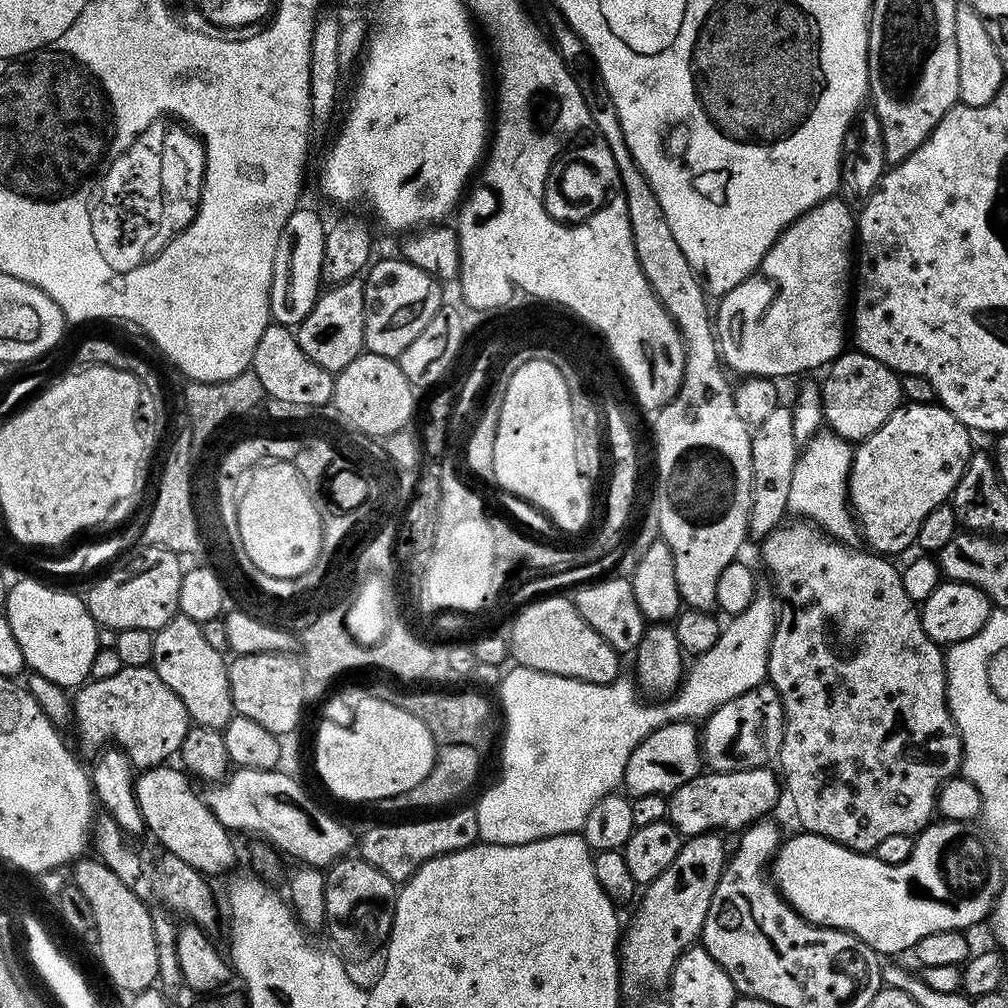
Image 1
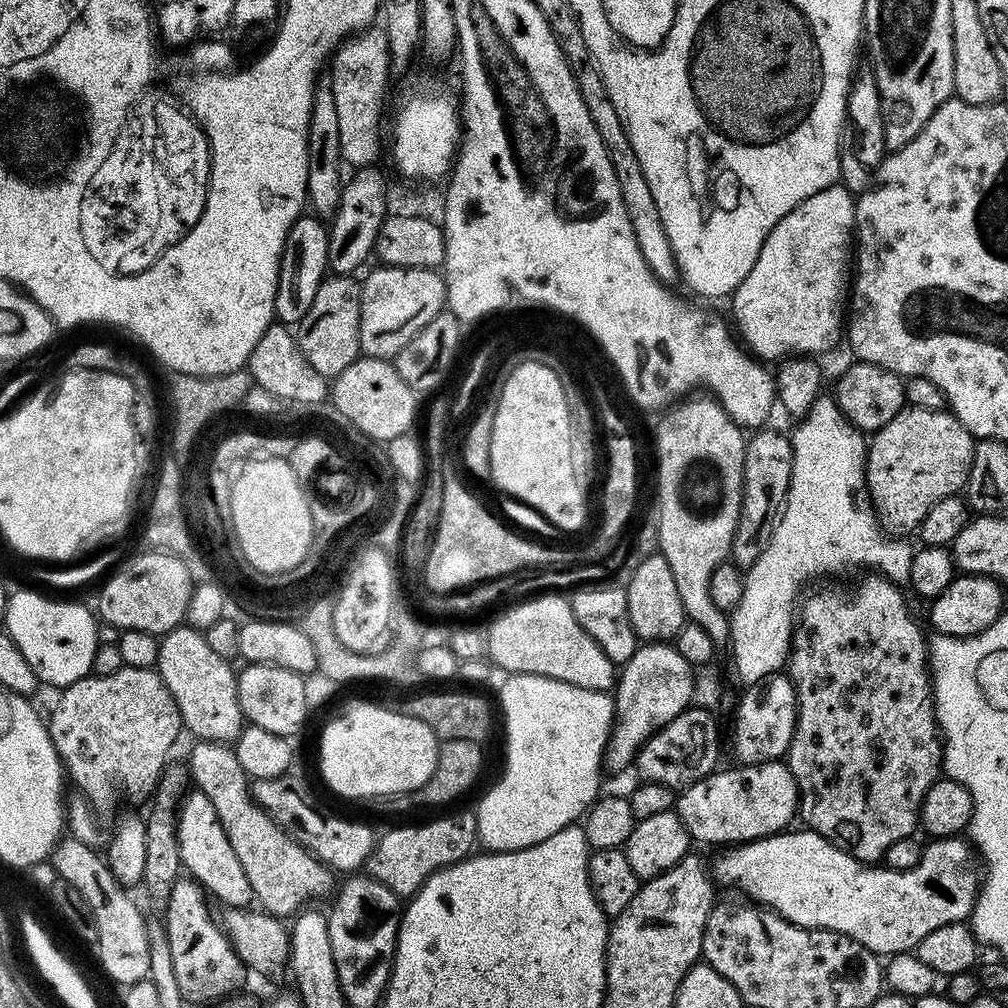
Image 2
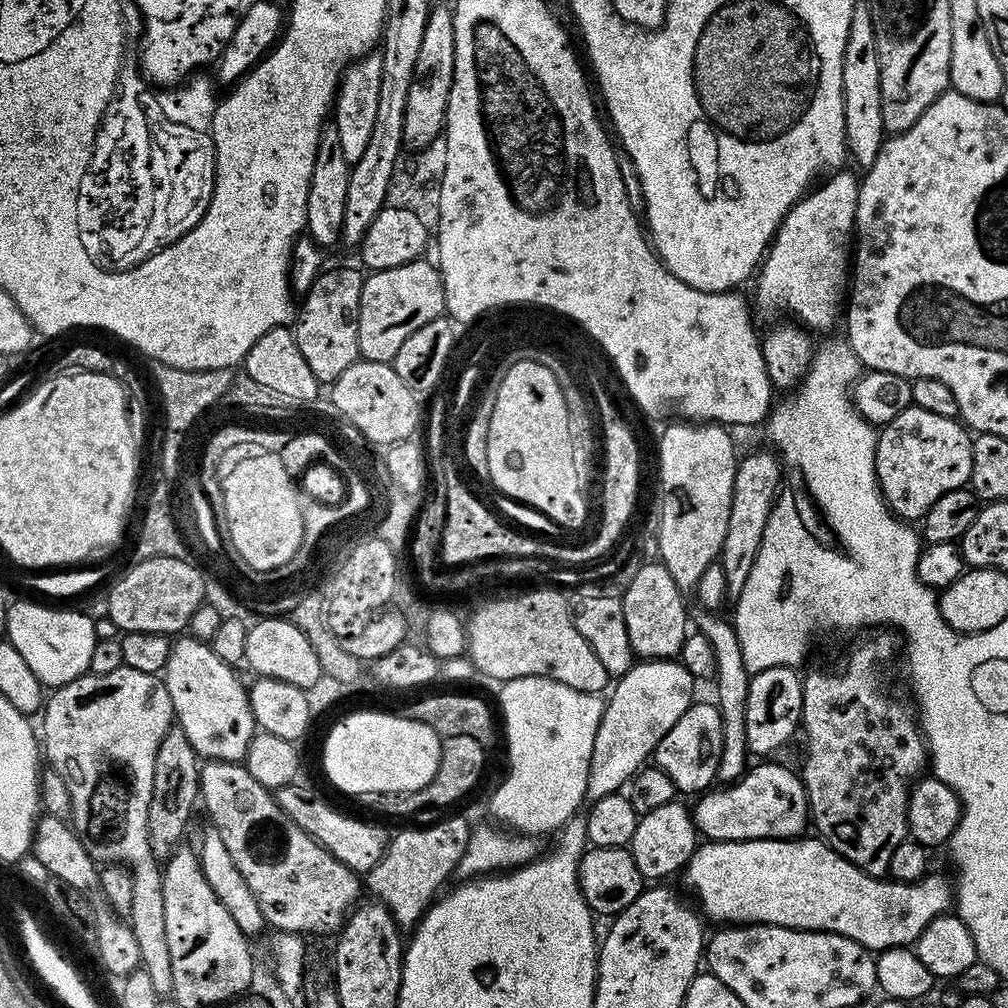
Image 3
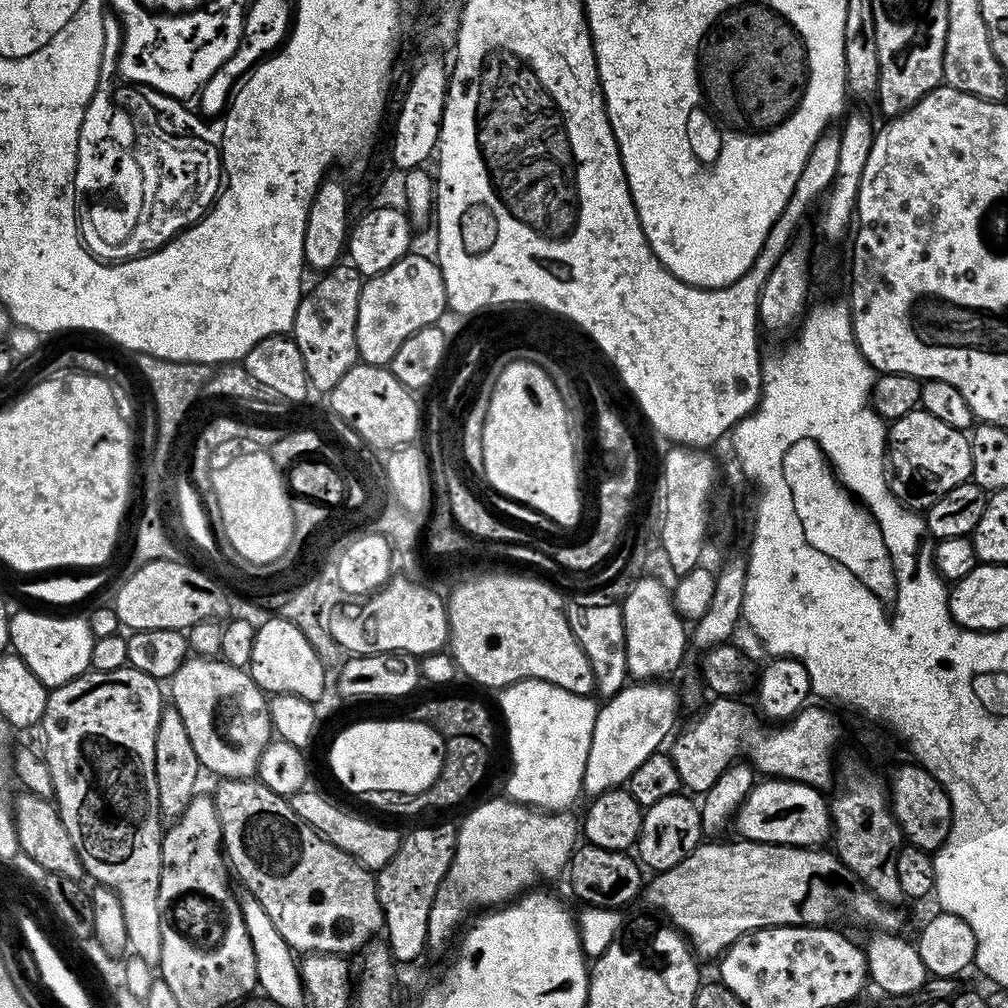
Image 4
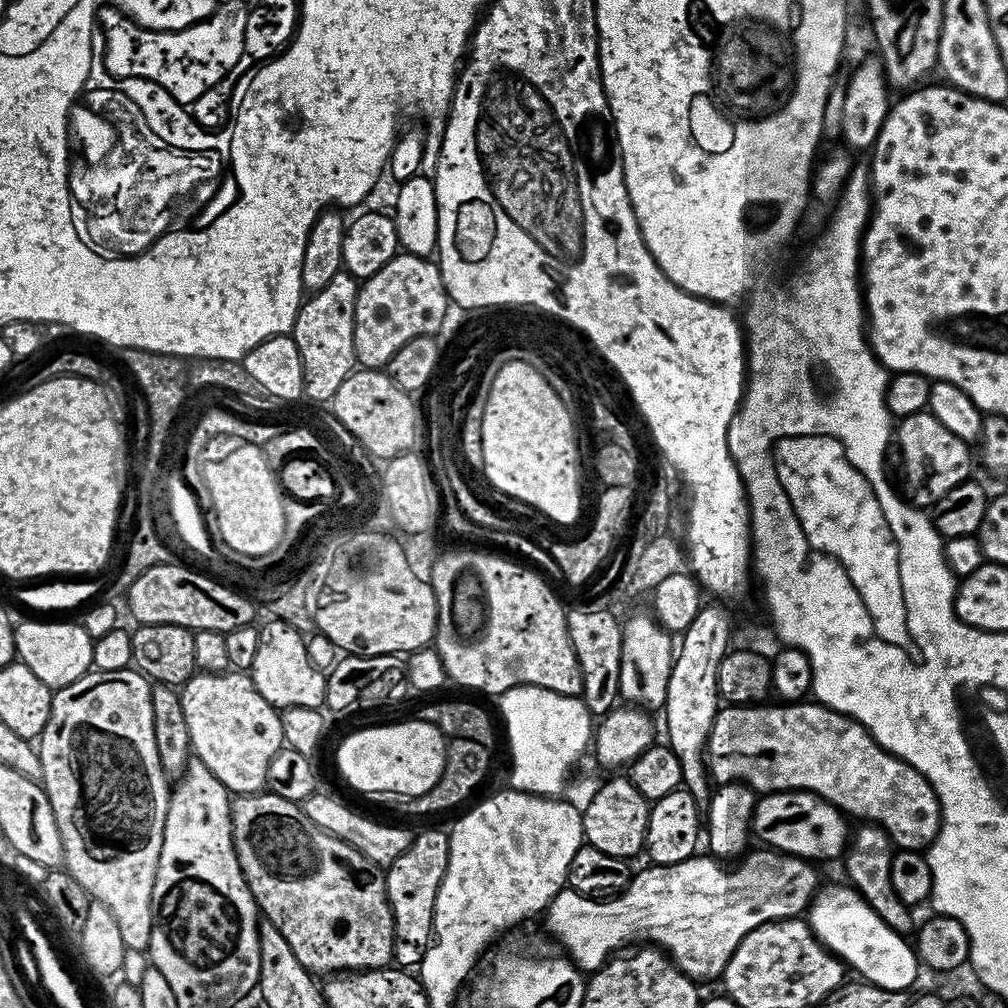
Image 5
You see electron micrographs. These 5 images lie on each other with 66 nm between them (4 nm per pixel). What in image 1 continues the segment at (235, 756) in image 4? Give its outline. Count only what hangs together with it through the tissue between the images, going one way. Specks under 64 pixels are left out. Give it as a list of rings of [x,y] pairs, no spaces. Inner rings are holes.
[[[177,614],[173,620],[166,622],[154,635],[154,654],[152,655],[152,667],[182,698],[182,706],[186,706],[188,719],[193,725],[202,728],[215,728],[222,730],[230,723],[234,715],[231,700],[231,684],[228,681],[228,667],[225,657],[218,650],[206,642],[201,624],[190,618]],[[163,636],[172,636],[164,644]]]

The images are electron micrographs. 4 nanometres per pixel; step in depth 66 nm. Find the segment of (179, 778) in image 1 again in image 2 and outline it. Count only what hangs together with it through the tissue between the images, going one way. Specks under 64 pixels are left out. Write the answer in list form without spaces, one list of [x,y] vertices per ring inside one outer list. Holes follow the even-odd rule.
[[[192,790],[184,796],[178,808],[176,836],[183,871],[209,897],[220,896],[224,908],[247,909],[253,903],[252,887],[246,879],[246,870],[242,870],[242,862],[238,862],[238,854],[234,854],[234,846],[230,846],[230,838],[226,838],[226,830],[214,810],[214,802],[210,802],[206,794]]]

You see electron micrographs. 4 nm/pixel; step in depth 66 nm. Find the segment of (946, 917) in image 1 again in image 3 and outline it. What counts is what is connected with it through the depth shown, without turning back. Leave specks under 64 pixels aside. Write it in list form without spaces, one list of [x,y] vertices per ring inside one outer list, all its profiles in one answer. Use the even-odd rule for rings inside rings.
[[[804,839],[704,842],[688,859],[682,877],[692,887],[699,911],[709,921],[717,920],[717,925],[777,924],[783,928],[798,928],[806,932],[837,932],[839,936],[850,938],[869,950],[915,945],[922,930],[926,930],[934,918],[945,915],[953,907],[954,884],[949,877],[947,880],[944,876],[929,874],[917,883],[901,884],[891,878],[867,876],[823,840]]]

